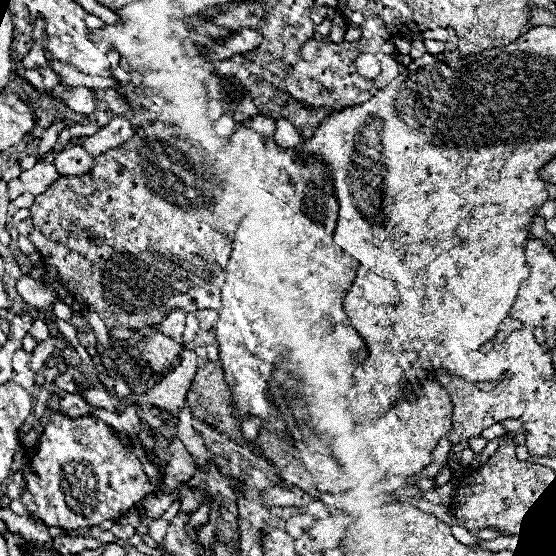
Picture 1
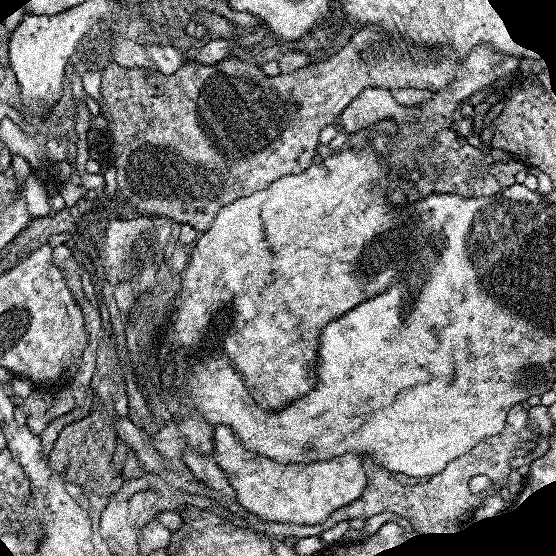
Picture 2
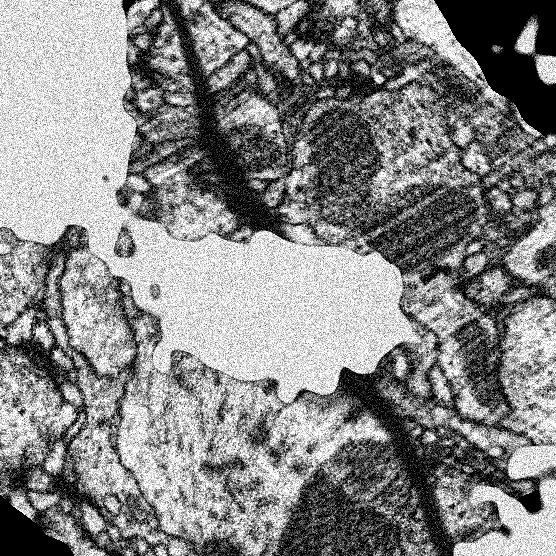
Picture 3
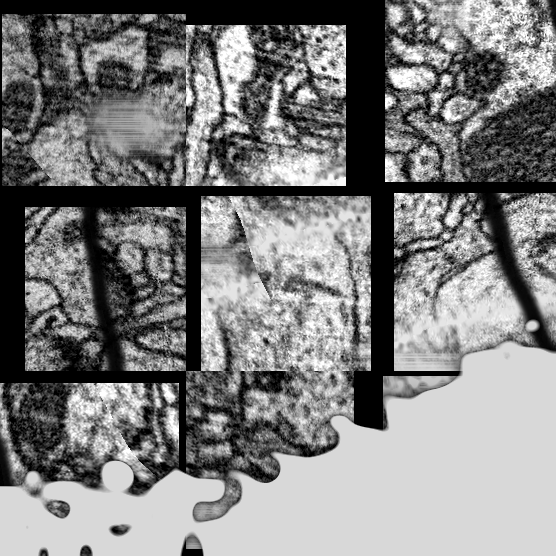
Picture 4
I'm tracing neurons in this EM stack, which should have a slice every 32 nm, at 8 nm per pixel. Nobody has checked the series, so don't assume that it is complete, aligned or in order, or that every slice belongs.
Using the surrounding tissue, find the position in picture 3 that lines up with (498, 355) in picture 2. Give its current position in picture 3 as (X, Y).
(242, 524)

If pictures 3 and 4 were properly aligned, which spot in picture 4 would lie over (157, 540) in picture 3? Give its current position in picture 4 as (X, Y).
(436, 22)

